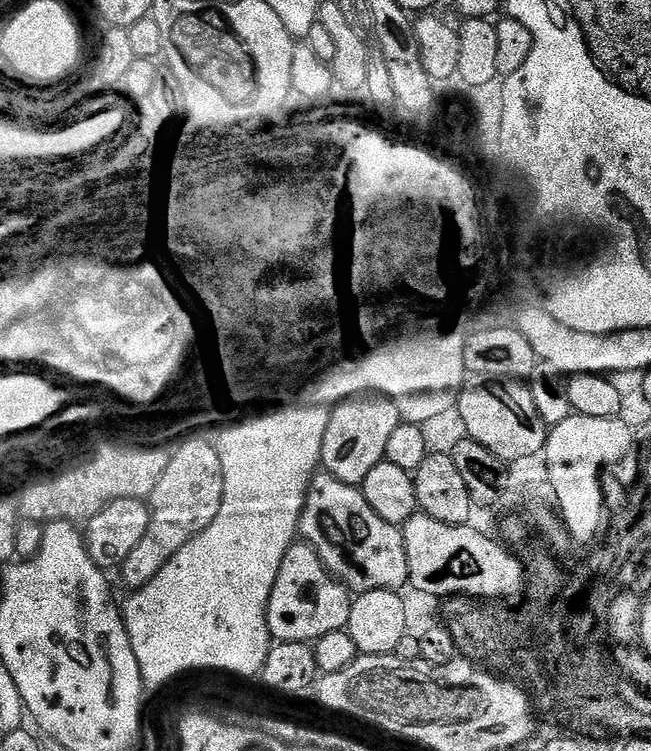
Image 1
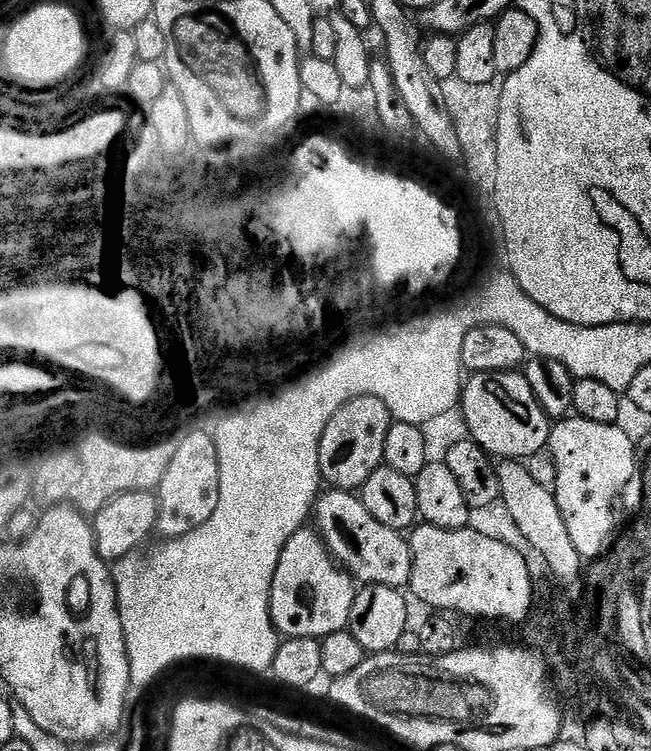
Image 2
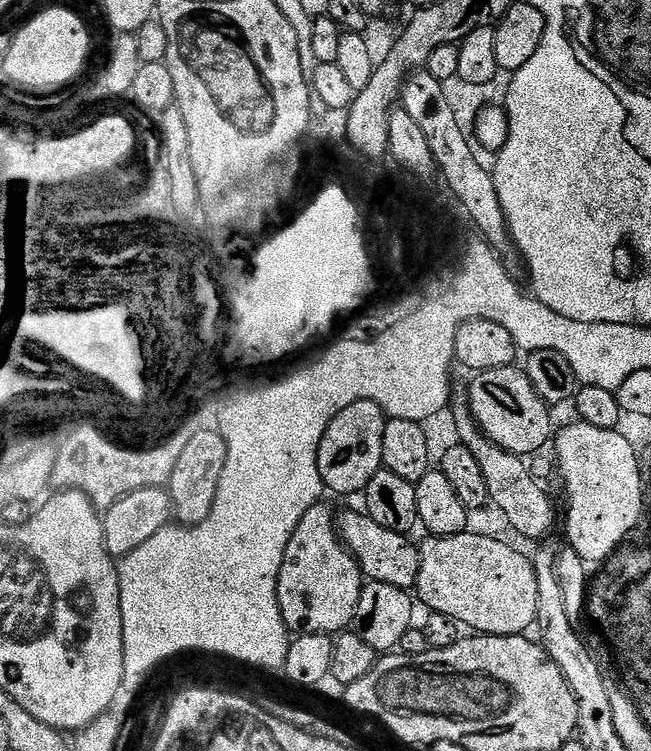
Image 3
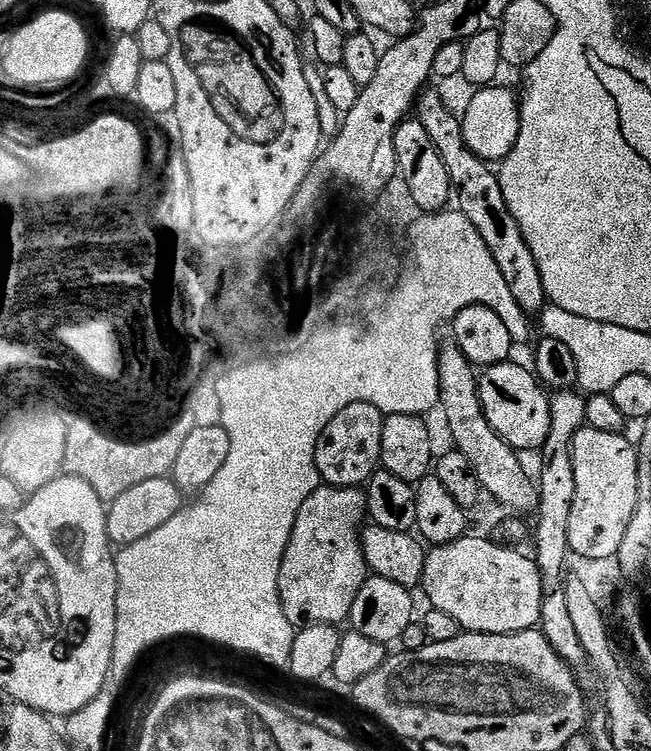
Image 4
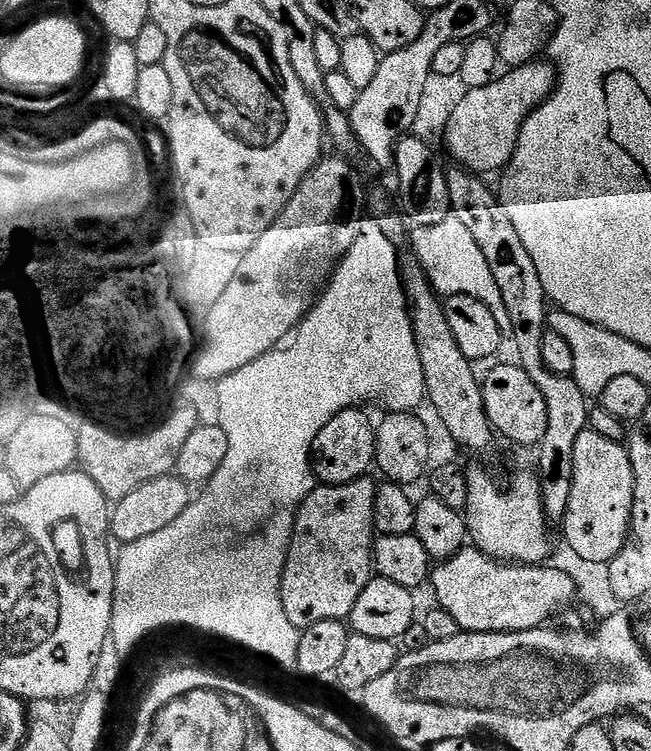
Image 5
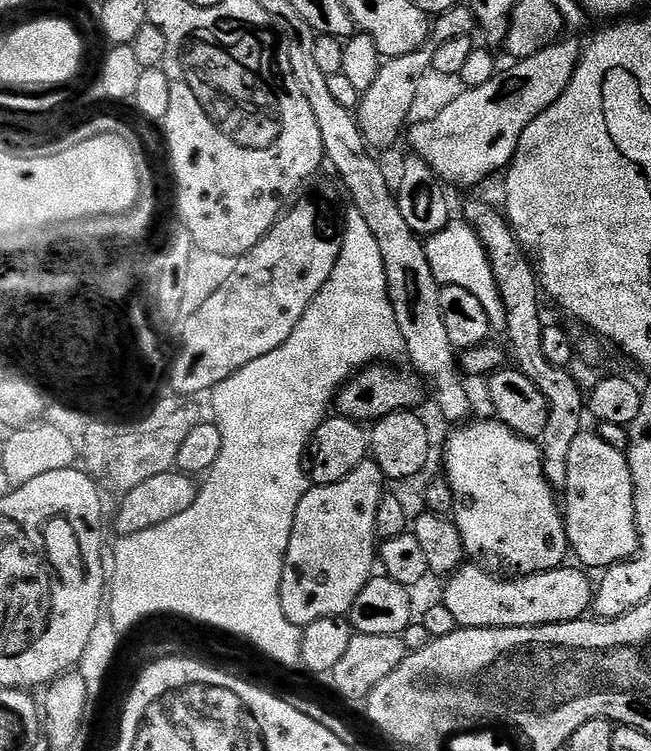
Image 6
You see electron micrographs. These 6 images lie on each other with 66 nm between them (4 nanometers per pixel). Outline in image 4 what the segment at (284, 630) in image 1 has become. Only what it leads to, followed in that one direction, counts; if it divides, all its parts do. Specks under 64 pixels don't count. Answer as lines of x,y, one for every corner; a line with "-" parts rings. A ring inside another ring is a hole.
321,486
302,506
280,567
280,601
293,629
299,630
309,624
340,626
343,620
345,623
351,617
354,602
370,575
362,543
365,520
366,496
360,488

